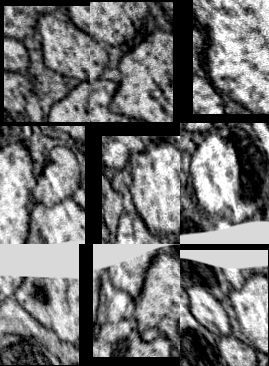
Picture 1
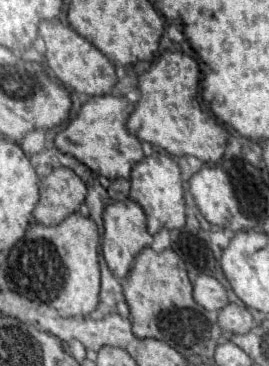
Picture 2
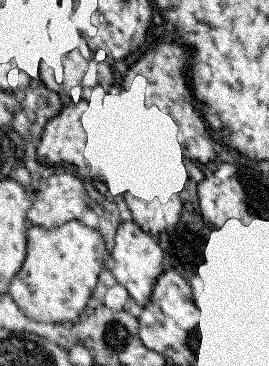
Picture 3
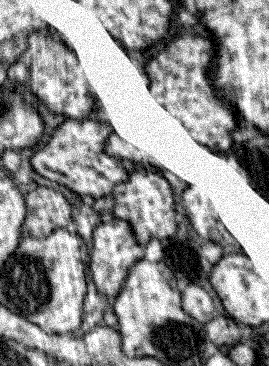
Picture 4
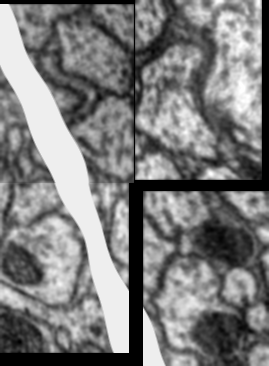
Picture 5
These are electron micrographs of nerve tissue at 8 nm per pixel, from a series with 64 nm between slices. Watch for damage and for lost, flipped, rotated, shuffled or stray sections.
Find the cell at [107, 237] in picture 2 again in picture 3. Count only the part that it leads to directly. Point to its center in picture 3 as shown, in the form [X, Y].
[137, 259]

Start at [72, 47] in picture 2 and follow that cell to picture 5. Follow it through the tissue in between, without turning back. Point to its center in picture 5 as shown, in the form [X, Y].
[103, 59]

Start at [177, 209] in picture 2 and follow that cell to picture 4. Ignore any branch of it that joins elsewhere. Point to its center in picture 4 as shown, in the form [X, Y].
[145, 199]

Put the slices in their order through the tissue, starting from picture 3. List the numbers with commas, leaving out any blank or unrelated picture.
3, 1, 5, 4, 2

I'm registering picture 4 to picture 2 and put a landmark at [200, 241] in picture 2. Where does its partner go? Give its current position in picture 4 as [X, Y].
[190, 251]

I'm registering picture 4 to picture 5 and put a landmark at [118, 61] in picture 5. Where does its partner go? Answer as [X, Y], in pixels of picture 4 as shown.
[79, 82]

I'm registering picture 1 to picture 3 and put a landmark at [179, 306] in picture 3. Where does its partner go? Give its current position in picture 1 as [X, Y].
[179, 297]

